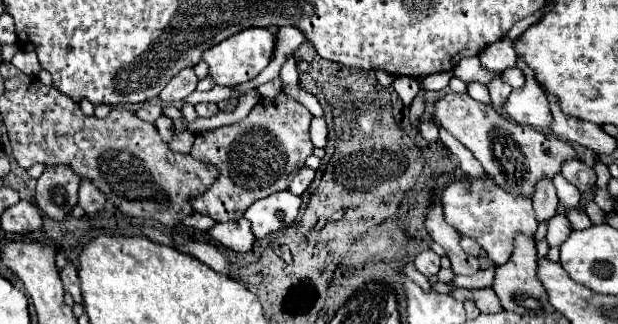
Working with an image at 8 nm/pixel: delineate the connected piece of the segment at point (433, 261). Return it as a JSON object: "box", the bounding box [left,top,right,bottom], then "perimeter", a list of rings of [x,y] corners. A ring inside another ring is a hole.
{"box":[415,249,441,277],"perimeter":[[[427,249],[427,251],[423,251],[423,253],[417,255],[417,259],[415,259],[415,267],[417,267],[417,271],[423,273],[425,277],[433,277],[433,275],[439,273],[441,259],[439,259],[439,255],[437,255],[435,251]]]}

